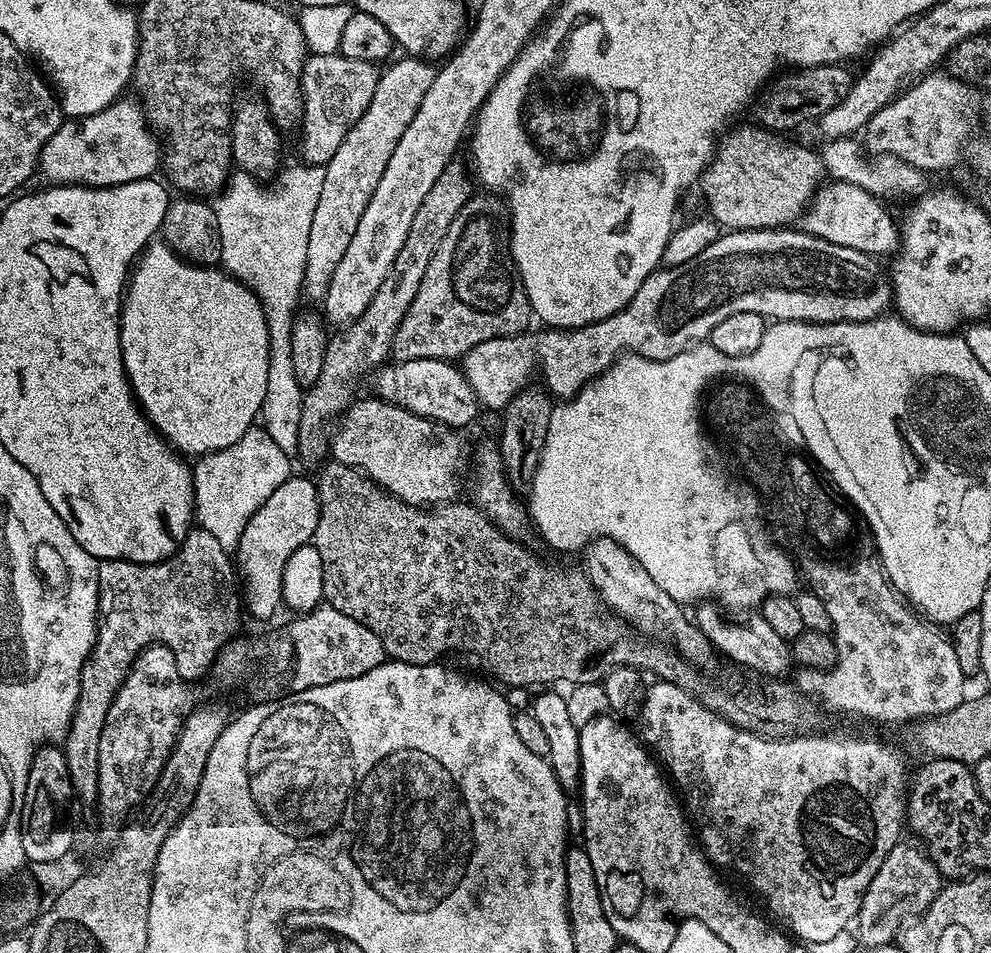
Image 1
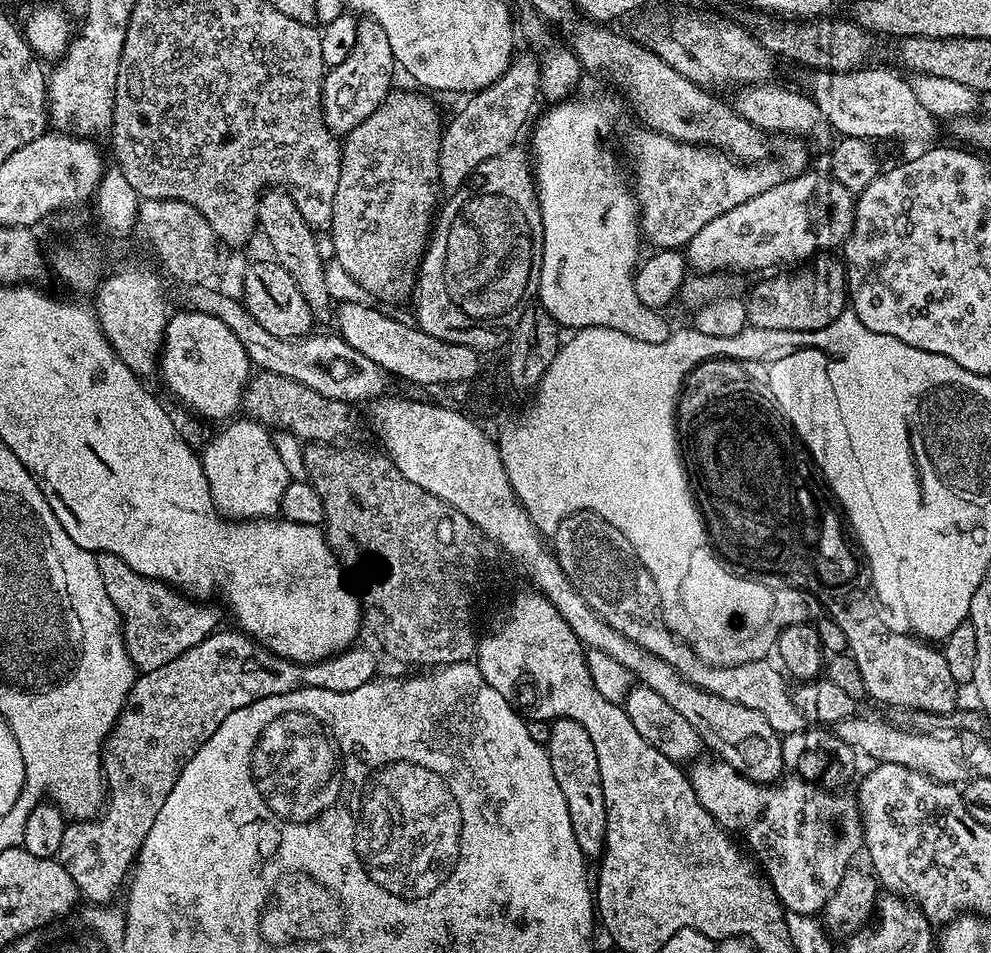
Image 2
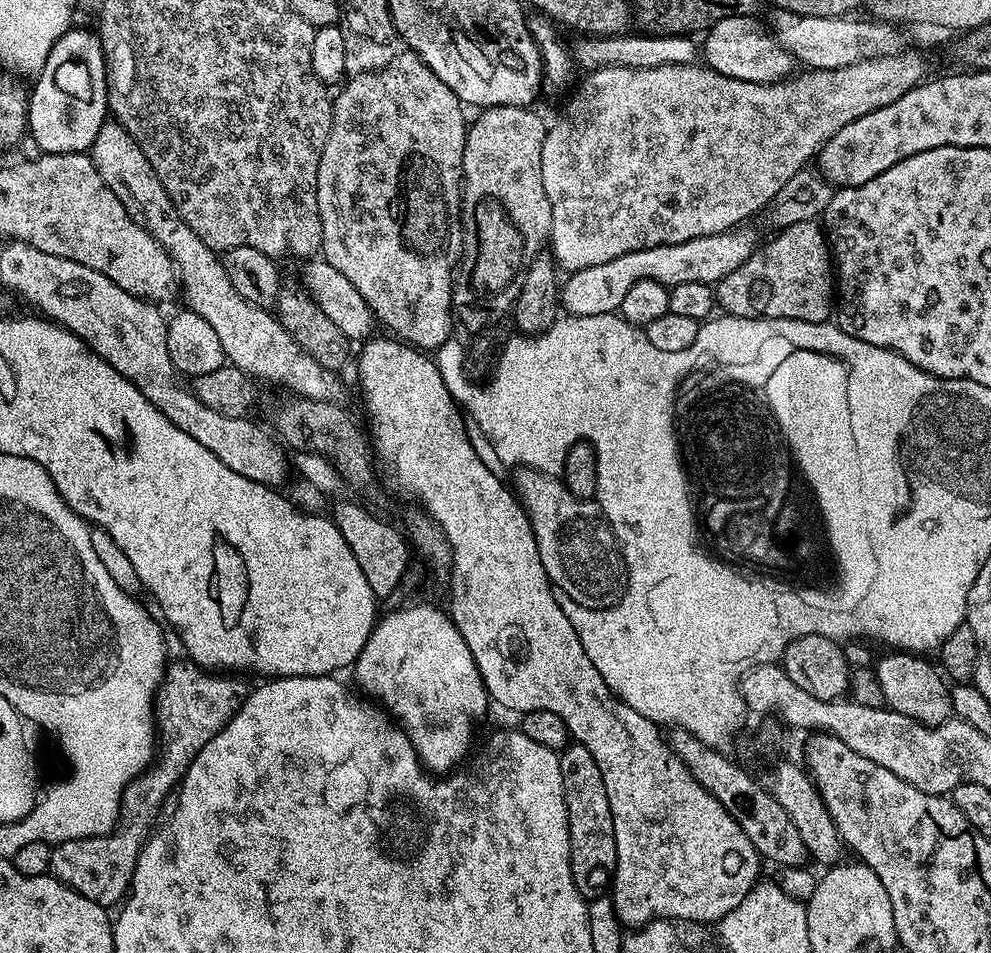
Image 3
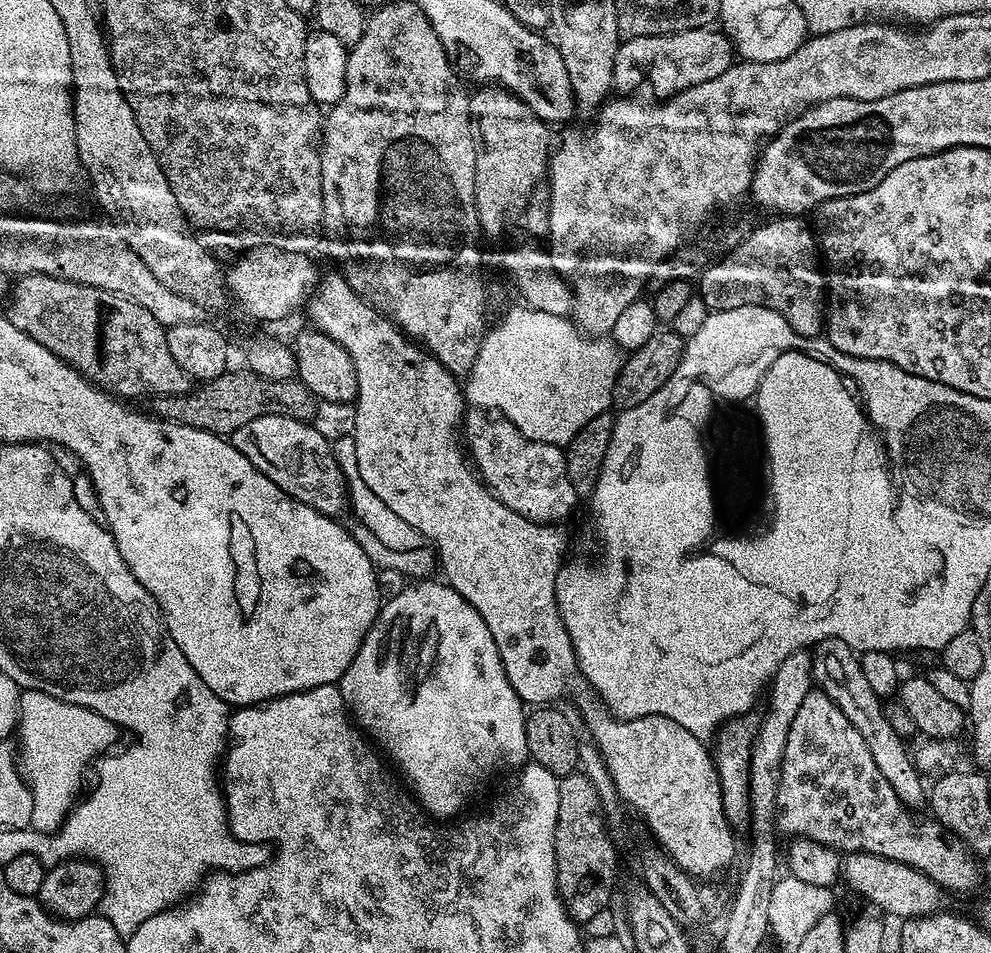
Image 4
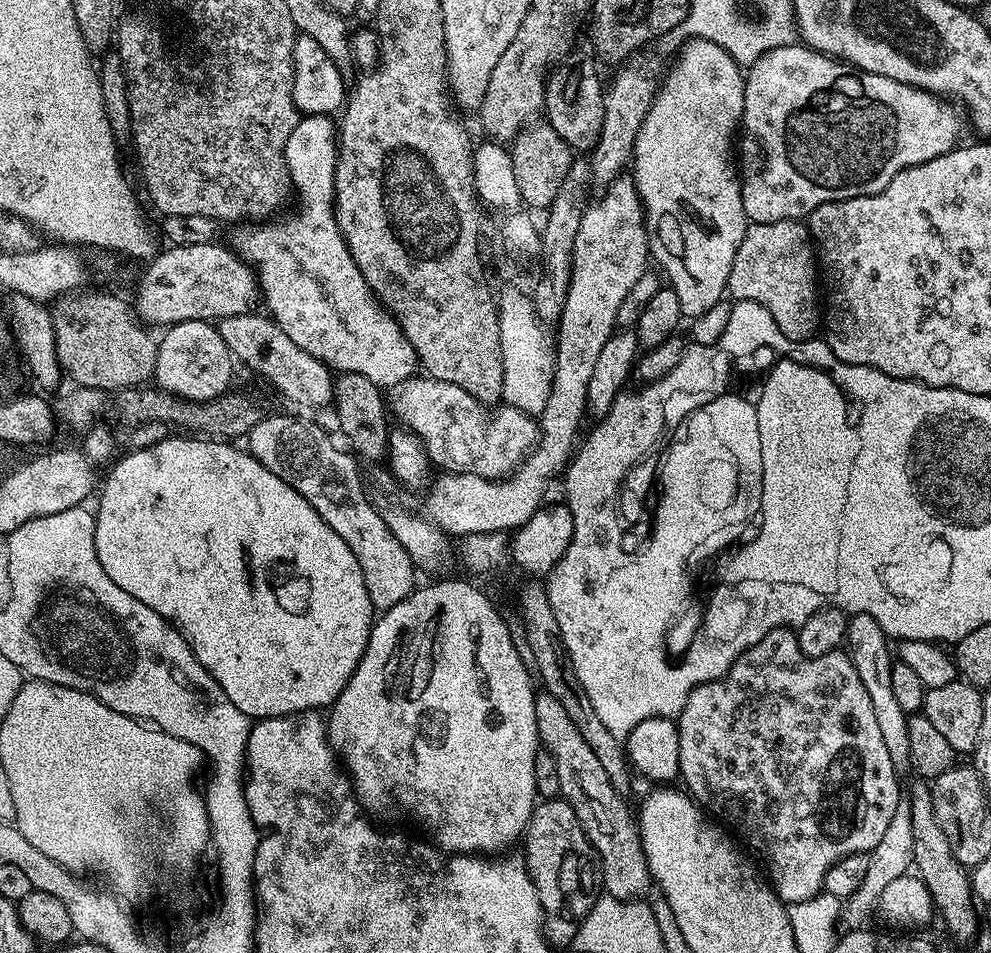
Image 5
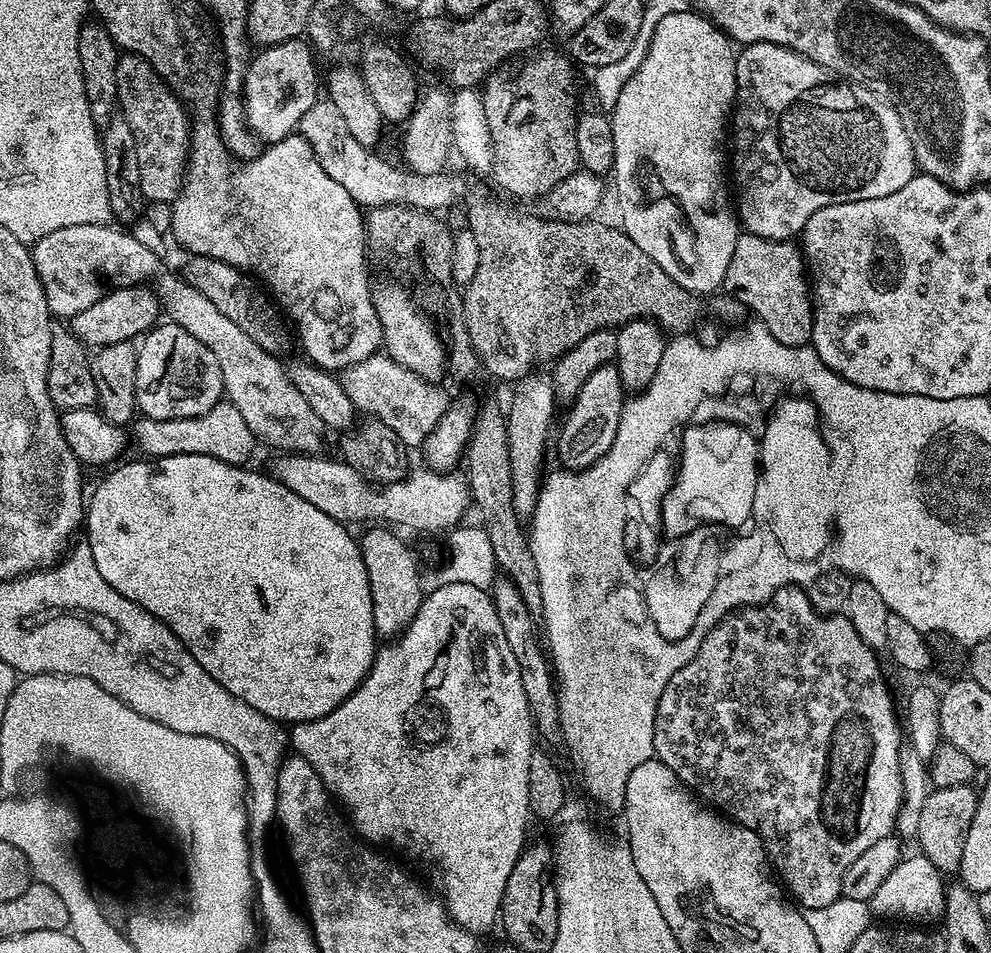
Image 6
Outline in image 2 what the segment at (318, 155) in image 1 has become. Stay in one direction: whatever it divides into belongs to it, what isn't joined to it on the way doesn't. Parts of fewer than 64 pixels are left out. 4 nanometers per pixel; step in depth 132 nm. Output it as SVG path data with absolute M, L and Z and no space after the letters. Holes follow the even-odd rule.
M364 18L358 23L358 38L354 50L346 57L346 62L327 69L322 86L322 110L326 126L337 137L347 136L358 122L362 122L378 110L389 92L393 91L392 71L398 65L390 50L390 41L386 39L386 30L374 19Z

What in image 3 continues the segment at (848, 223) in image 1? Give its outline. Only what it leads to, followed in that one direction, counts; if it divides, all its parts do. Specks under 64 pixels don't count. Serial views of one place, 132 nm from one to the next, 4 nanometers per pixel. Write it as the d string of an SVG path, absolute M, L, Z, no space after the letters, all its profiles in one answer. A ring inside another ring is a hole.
M737 226L730 232L719 232L677 244L659 244L602 262L602 266L580 268L562 284L562 308L570 316L619 313L626 293L638 282L662 282L669 289L682 282L702 282L715 286L750 258L758 247L758 239L748 226Z

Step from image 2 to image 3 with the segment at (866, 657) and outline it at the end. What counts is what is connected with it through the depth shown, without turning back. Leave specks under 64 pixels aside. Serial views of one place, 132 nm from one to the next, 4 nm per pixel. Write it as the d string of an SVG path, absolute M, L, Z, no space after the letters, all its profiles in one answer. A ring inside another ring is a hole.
M896 650L888 655L892 656L884 656L881 660L879 657L874 664L882 694L886 694L887 707L922 724L947 724L952 716L952 694L937 665L927 664L924 661L927 659L903 650Z

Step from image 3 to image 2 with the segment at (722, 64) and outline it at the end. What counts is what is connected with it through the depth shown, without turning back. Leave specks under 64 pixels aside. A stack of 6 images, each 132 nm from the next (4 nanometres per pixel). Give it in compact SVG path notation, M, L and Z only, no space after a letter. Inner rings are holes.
M865 66L862 68L857 68L854 72L820 72L813 71L811 73L808 84L812 87L810 90L810 97L817 104L818 109L821 110L822 114L825 116L828 121L828 125L831 128L833 133L839 134L840 136L853 136L854 138L862 138L863 140L867 140L869 142L877 142L876 140L913 140L916 144L924 144L927 145L929 142L927 140L932 140L936 136L936 125L938 125L938 120L935 116L926 110L924 106L922 106L921 102L918 102L917 97L914 95L909 81L907 79L899 76L901 73L897 71L895 67L892 68L871 68L871 66Z

